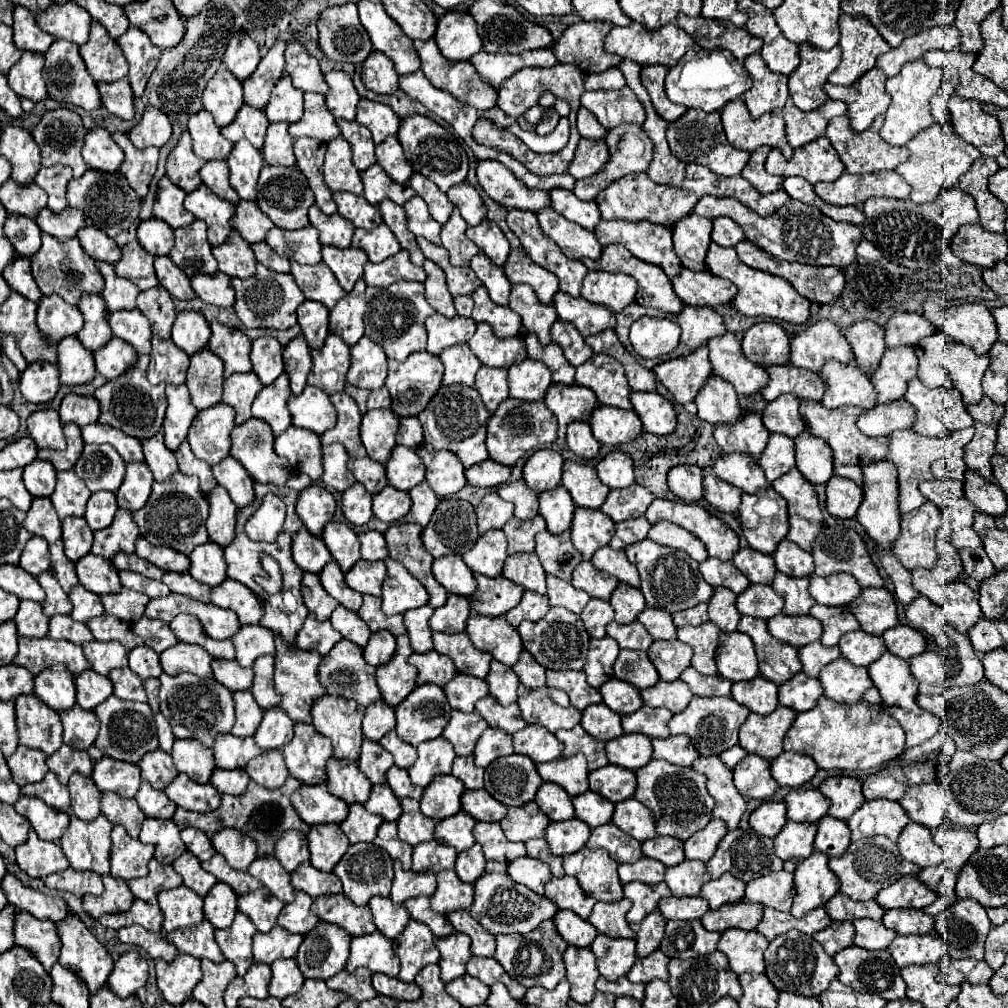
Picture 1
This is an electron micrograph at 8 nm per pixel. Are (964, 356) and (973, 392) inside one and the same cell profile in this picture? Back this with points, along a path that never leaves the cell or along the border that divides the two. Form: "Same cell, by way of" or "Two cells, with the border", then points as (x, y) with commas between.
Same cell, by way of (966, 374)

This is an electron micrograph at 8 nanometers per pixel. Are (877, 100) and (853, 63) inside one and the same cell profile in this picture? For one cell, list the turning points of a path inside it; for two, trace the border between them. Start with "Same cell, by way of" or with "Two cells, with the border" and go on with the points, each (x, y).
Two cells, with the border (828, 81), (839, 86), (852, 86), (865, 72), (876, 67)

